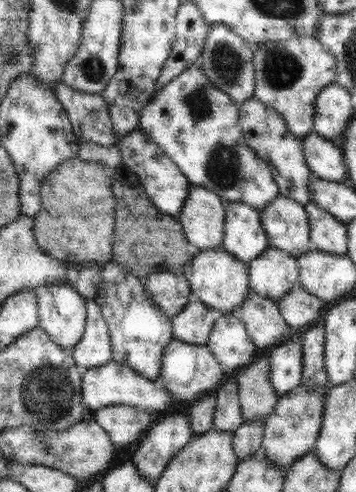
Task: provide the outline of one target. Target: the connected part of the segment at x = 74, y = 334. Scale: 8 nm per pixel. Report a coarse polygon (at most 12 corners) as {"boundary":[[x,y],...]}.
{"boundary":[[39,284],[38,326],[68,351],[81,339],[86,299],[69,284]]}

